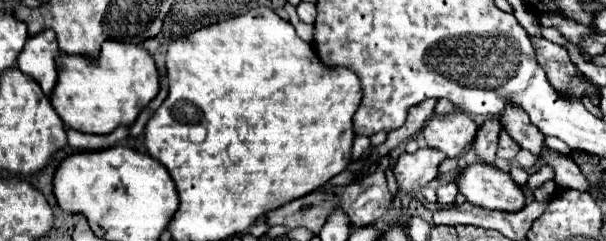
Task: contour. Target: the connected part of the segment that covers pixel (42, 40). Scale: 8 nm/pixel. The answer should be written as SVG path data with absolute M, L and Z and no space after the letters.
M44 30L38 36L28 38L26 46L18 56L18 68L32 76L44 90L50 94L56 84L56 56L60 54L54 30Z

